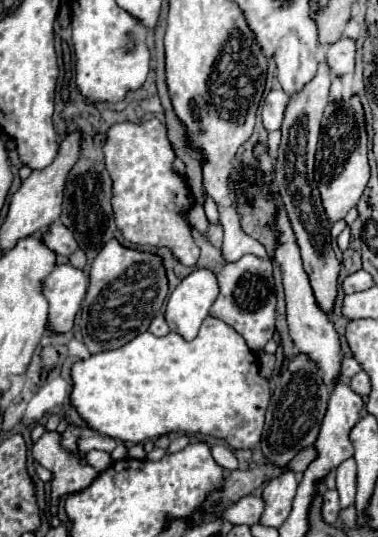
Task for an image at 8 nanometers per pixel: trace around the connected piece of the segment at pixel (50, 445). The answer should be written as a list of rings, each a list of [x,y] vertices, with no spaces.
[[[45,431],[41,439],[33,445],[33,457],[39,465],[53,471],[53,493],[51,493],[51,513],[57,513],[57,501],[61,497],[79,493],[87,489],[93,479],[97,477],[97,471],[91,465],[81,465],[79,457],[63,451],[59,447],[59,433],[57,431]]]

